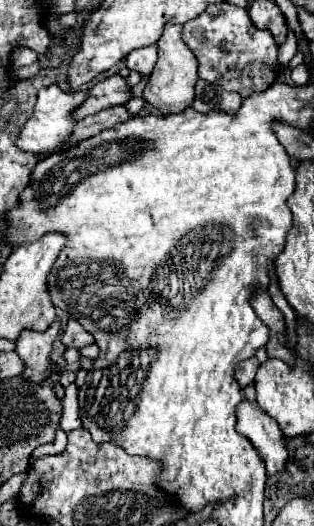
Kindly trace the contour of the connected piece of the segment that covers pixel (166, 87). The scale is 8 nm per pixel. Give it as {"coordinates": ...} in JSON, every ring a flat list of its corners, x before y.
{"coordinates":[[166,23,162,37,158,39,158,61,150,75,148,85,144,87,144,99,162,113,180,113,194,101,194,85,198,81,198,61,192,51,186,47,182,37,180,23]]}

